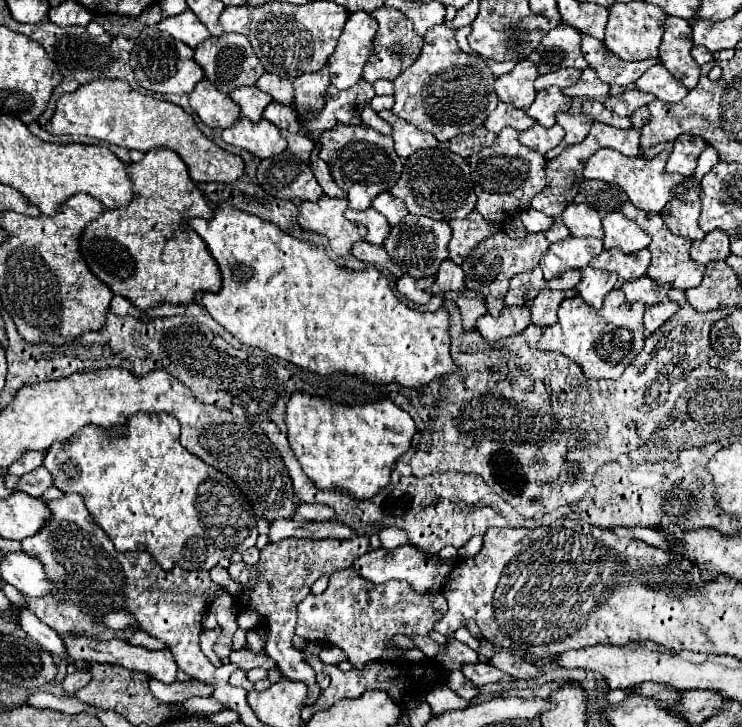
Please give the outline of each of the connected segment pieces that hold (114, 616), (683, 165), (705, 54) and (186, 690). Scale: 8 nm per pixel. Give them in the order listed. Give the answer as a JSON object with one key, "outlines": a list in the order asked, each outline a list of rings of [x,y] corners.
{"outlines":[[[[115,611],[115,613],[107,613],[103,619],[101,619],[105,625],[109,625],[111,629],[119,631],[119,629],[127,629],[131,625],[135,625],[135,619],[127,613],[127,611]]],[[[695,135],[677,137],[665,169],[669,173],[681,173],[683,177],[691,177],[695,173],[697,159],[705,147],[707,147],[707,141],[703,137],[695,137]]],[[[695,45],[695,47],[691,49],[691,55],[693,55],[693,59],[695,59],[699,65],[705,65],[705,63],[709,63],[709,61],[713,59],[713,53],[711,53],[709,49],[703,49],[701,45]]],[[[149,677],[147,685],[149,685],[153,697],[161,703],[181,703],[181,701],[193,697],[193,695],[199,695],[199,697],[209,697],[211,695],[211,689],[207,689],[205,685],[199,685],[197,681],[191,681],[191,683],[175,681],[171,685],[165,685],[159,679]]]]}

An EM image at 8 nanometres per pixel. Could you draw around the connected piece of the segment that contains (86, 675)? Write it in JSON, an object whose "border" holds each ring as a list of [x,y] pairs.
{"border":[[[75,671],[75,673],[69,673],[63,681],[63,689],[67,691],[67,695],[73,695],[77,693],[79,689],[83,689],[87,683],[91,681],[91,673],[89,671]]]}

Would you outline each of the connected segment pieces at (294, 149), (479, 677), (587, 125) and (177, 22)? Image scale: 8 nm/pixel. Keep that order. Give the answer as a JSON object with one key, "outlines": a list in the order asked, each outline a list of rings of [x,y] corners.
{"outlines":[[[[281,131],[281,135],[287,139],[289,143],[289,151],[299,157],[303,163],[309,163],[309,155],[311,151],[315,149],[315,143],[307,137],[307,135],[301,135],[301,133],[289,133],[289,131]]],[[[465,663],[461,665],[461,673],[471,679],[475,685],[485,685],[493,681],[511,681],[513,677],[507,677],[503,671],[495,669],[489,663]]],[[[561,111],[561,113],[557,113],[557,123],[565,129],[565,137],[563,137],[563,141],[555,149],[551,149],[551,153],[547,153],[547,159],[553,159],[553,157],[561,155],[569,145],[581,143],[587,137],[593,121],[591,121],[591,117],[587,117],[583,113],[573,115],[573,113]]],[[[189,9],[181,15],[163,19],[157,27],[161,31],[167,31],[169,35],[173,35],[177,41],[187,43],[191,49],[195,49],[199,43],[203,43],[207,37],[211,37],[211,33],[207,33],[207,29],[203,29],[203,25],[199,25],[199,19]]]]}

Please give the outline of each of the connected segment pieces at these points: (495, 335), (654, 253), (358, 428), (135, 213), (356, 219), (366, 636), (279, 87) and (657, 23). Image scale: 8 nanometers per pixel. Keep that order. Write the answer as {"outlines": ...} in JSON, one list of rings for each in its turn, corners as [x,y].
{"outlines":[[[[503,307],[503,311],[493,317],[485,313],[477,319],[477,331],[487,341],[497,341],[503,337],[517,335],[531,323],[531,313],[527,307]]],[[[631,203],[625,205],[623,209],[625,215],[629,215],[645,233],[651,235],[651,243],[649,243],[649,251],[651,251],[651,262],[649,269],[647,269],[647,275],[651,277],[653,275],[653,280],[657,281],[659,284],[669,284],[674,288],[686,290],[692,287],[697,287],[703,278],[705,271],[705,266],[700,263],[695,263],[692,261],[689,255],[689,247],[691,247],[691,239],[687,237],[677,237],[673,235],[667,225],[663,223],[663,219],[655,213],[647,213],[647,211],[641,211],[637,207],[633,207]]],[[[295,391],[287,401],[285,423],[289,429],[289,445],[297,461],[301,463],[305,475],[315,483],[315,487],[323,491],[335,489],[353,499],[371,499],[375,497],[375,493],[379,493],[389,485],[393,465],[403,453],[407,453],[411,437],[415,433],[415,423],[411,415],[399,405],[395,405],[391,399],[383,399],[363,407],[343,407],[343,405],[333,405],[319,397],[311,397],[301,391]]],[[[169,149],[147,151],[141,163],[131,165],[129,175],[135,185],[131,205],[123,209],[107,209],[83,231],[81,253],[95,277],[99,277],[115,295],[129,299],[141,311],[153,309],[161,303],[187,305],[193,303],[199,293],[219,293],[223,287],[219,265],[211,257],[205,241],[189,227],[189,219],[213,219],[213,211],[197,183],[189,177],[187,165],[181,161],[181,157]]],[[[373,207],[367,209],[367,211],[351,211],[351,209],[347,209],[345,217],[355,225],[363,225],[367,229],[367,241],[373,243],[373,245],[383,245],[385,239],[389,237],[391,227],[389,227],[387,219],[381,213],[377,213]]],[[[342,569],[331,575],[323,593],[309,594],[299,603],[297,635],[305,641],[331,643],[343,649],[355,667],[363,667],[367,661],[381,659],[383,651],[393,647],[389,645],[393,635],[427,635],[445,613],[447,599],[441,593],[419,595],[401,581],[371,585],[369,581],[363,581],[353,569]]],[[[263,73],[259,77],[257,87],[265,93],[269,93],[275,101],[283,103],[283,105],[291,105],[293,101],[293,85],[287,77],[279,77],[279,75],[271,75],[271,73]]],[[[647,1],[611,5],[609,7],[609,23],[605,29],[607,31],[607,49],[623,61],[657,59],[657,47],[663,37],[665,19],[667,19],[667,13]]]]}

